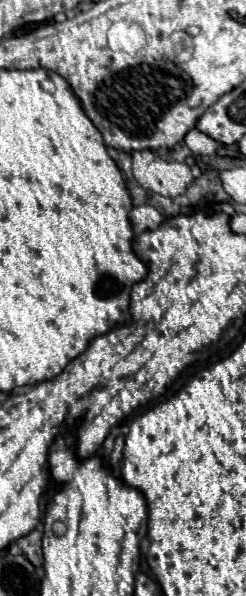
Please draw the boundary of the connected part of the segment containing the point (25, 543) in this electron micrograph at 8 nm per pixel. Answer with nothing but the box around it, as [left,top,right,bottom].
[17,528,43,568]

